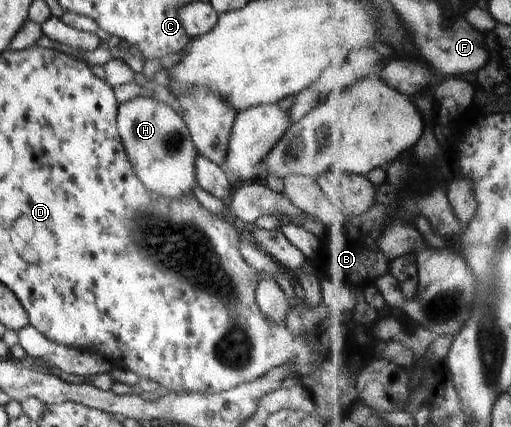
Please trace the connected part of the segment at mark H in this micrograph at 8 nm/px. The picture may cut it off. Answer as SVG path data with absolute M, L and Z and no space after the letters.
M137 97L118 105L116 126L135 176L143 186L163 196L181 198L197 186L195 158L199 155L181 113L149 97Z

